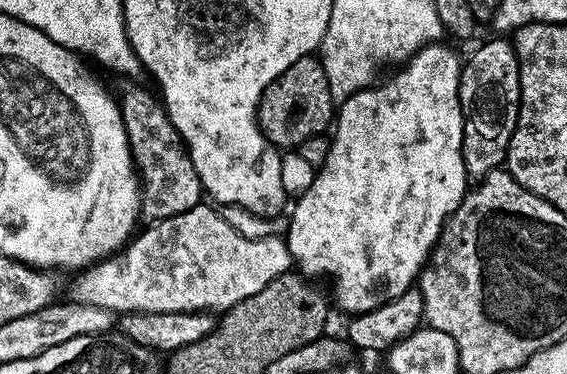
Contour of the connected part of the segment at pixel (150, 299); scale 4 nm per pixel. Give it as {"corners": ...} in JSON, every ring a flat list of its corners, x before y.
{"corners":[[206,203,153,223,155,225,148,226,143,233,141,230,117,255,97,262,75,276,78,278,70,285,69,300,106,309,115,315,152,311,225,311,240,303,240,299,264,291,272,279,291,272,292,258,281,236,246,238,223,219,217,208,209,209]]}

